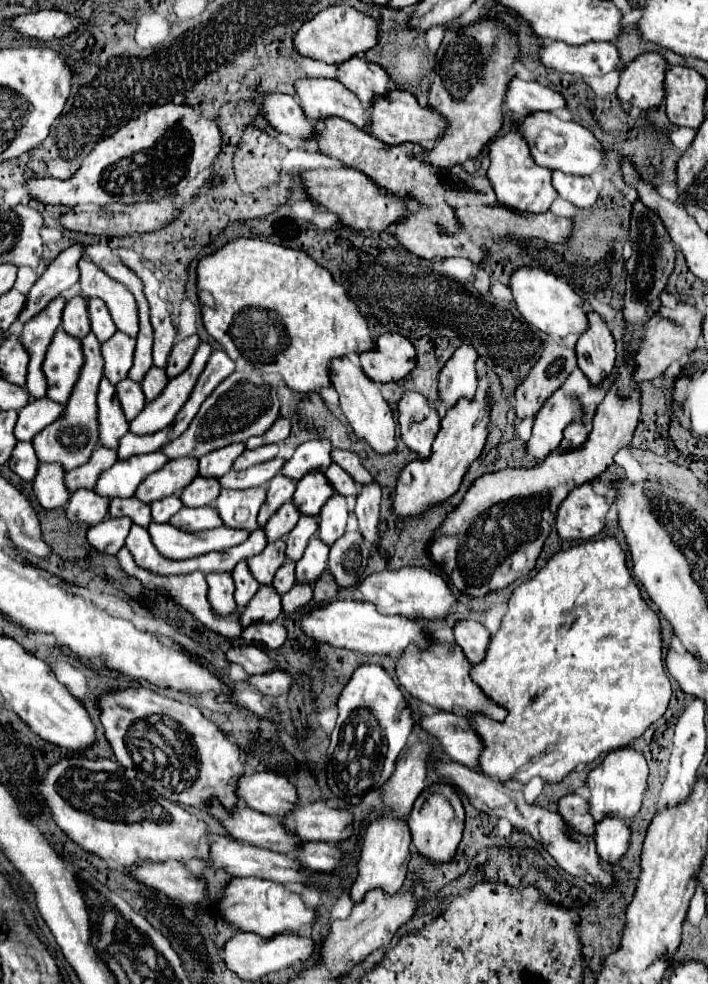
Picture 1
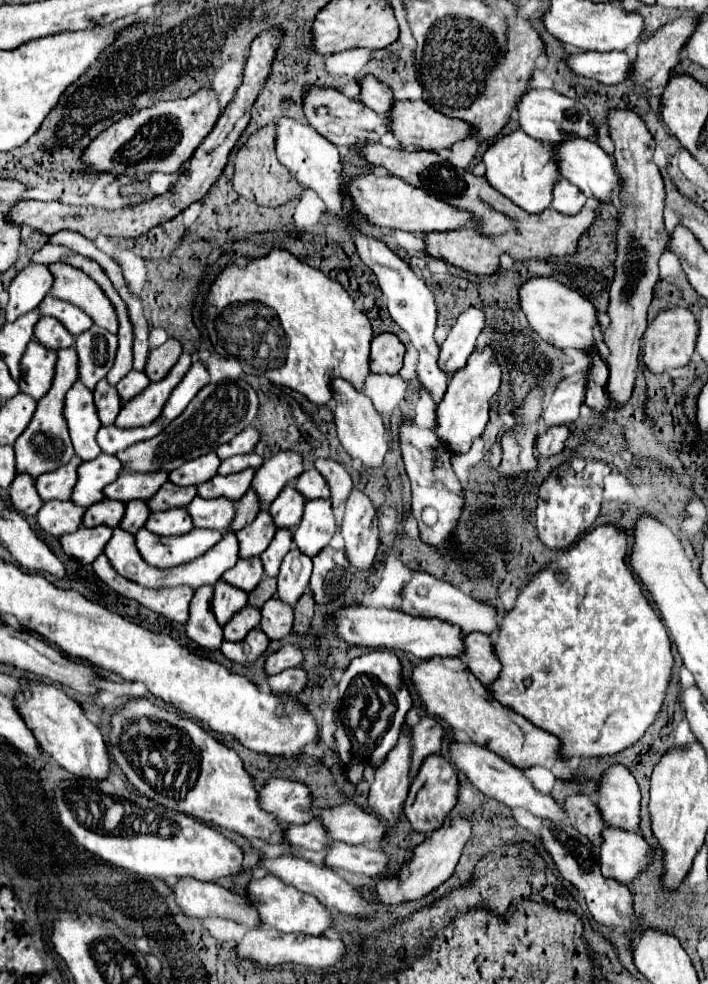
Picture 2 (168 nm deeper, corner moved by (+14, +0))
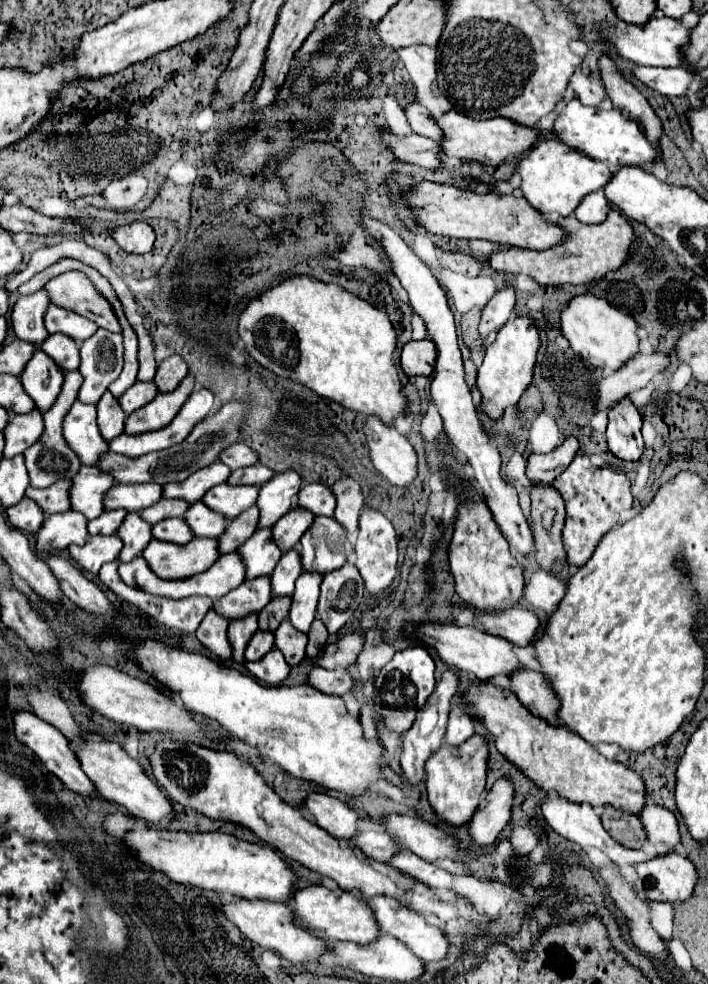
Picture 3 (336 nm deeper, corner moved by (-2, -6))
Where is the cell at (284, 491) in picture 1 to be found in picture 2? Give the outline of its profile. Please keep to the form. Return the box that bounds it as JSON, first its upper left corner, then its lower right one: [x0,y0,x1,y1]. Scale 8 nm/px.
[232,489,260,533]

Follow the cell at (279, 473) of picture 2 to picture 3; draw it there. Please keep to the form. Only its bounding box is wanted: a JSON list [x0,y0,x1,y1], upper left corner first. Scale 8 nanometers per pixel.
[260,471,302,527]

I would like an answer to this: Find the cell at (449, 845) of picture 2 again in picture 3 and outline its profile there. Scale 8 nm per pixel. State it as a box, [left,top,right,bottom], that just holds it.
[468,779,514,847]

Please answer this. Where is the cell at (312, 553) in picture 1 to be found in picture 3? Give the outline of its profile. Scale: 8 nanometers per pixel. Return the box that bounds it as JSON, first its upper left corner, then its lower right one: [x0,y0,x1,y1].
[288,571,324,633]

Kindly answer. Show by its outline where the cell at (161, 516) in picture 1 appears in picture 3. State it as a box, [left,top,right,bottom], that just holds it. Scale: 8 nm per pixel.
[116,513,152,561]

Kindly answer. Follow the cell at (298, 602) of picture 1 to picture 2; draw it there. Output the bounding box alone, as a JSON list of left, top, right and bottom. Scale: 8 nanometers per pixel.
[260,597,294,641]

